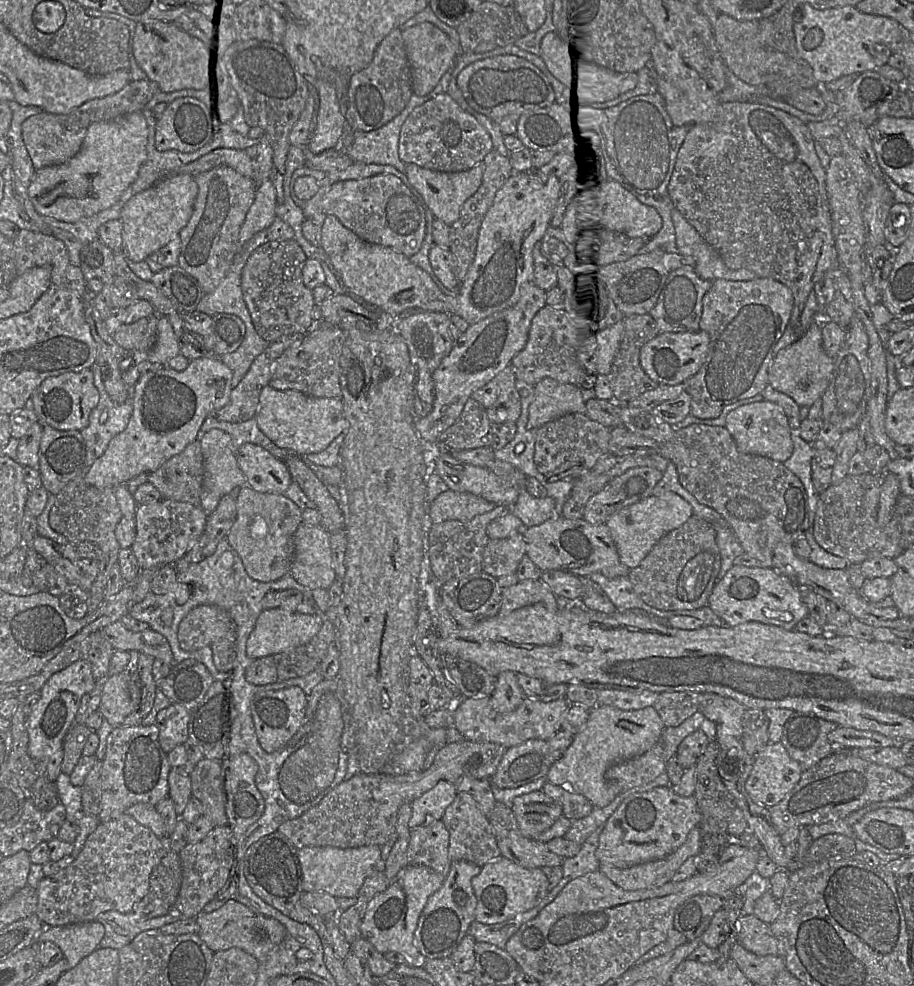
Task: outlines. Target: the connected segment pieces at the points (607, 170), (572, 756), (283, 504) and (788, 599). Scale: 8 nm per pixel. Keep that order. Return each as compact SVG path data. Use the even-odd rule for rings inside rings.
M656 91L632 97L610 108L600 108L598 105L580 99L581 109L572 118L578 127L588 127L596 132L596 146L603 157L603 176L620 183L643 204L656 209L662 219L661 229L652 236L638 253L648 253L661 248L666 253L678 253L675 242L675 228L671 211L675 208L668 194L668 183L671 178L678 150L693 125L676 126L672 123L665 108L663 97Z
M597 704L590 710L585 726L574 735L573 741L564 754L553 762L547 781L569 787L585 796L594 807L610 804L616 789L605 780L605 772L615 763L638 757L651 749L661 739L665 725L654 706L639 710L621 710L609 705Z
M242 486L236 498L236 520L226 535L247 574L259 582L276 581L290 574L294 558L294 534L302 524L302 511L284 494L261 493Z
M732 566L714 586L708 606L729 627L755 621L793 631L797 623L808 616L798 585L774 568Z

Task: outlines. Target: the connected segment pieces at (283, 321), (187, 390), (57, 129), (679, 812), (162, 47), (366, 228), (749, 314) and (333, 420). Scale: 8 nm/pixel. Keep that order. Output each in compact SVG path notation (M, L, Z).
M294 239L269 241L250 254L242 269L244 301L257 333L269 343L285 335L306 333L314 327L314 296L302 281L306 259L304 251Z
M206 354L189 361L183 371L176 371L164 365L157 371L144 373L131 387L132 413L126 428L109 442L105 452L87 469L84 480L95 487L115 488L127 484L129 480L141 473L151 473L164 462L182 452L193 442L201 424L207 416L227 405L232 391L232 371L220 358Z
M130 83L118 92L103 98L86 101L67 114L42 111L22 123L22 139L35 170L59 165L75 156L83 143L88 127L99 121L109 121L132 112L142 112L145 105L132 99Z
M656 787L630 795L604 824L596 857L600 864L617 868L629 868L662 859L677 850L700 821L701 814L693 795L682 797L670 787Z
M146 20L136 23L132 53L147 79L155 82L162 92L198 89L211 78L210 53L193 36L171 22Z
M393 174L336 182L328 188L321 201L326 215L337 217L360 239L391 247L408 258L420 250L425 238L426 207L421 195Z
M775 279L712 281L702 299L699 323L700 330L710 337L707 355L699 371L682 382L691 397L690 415L701 419L717 418L724 406L765 389L774 346L789 323L792 309L790 290Z
M264 386L256 412L259 429L278 447L299 456L318 453L347 430L341 398L314 397L293 389L278 390Z

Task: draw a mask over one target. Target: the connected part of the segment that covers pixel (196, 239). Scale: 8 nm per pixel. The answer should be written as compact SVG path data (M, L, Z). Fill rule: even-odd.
M228 166L215 167L196 174L198 193L193 213L179 232L178 266L193 276L204 294L211 293L223 280L237 252L240 228L254 202L255 182Z

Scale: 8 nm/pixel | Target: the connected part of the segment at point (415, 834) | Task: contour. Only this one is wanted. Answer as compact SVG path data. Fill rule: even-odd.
M432 821L411 830L407 865L426 866L447 877L451 861L448 853L449 832L443 821Z

